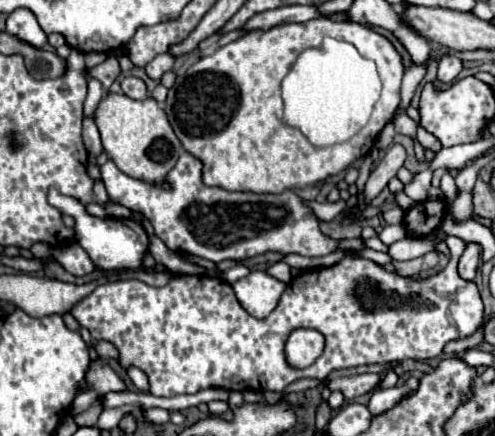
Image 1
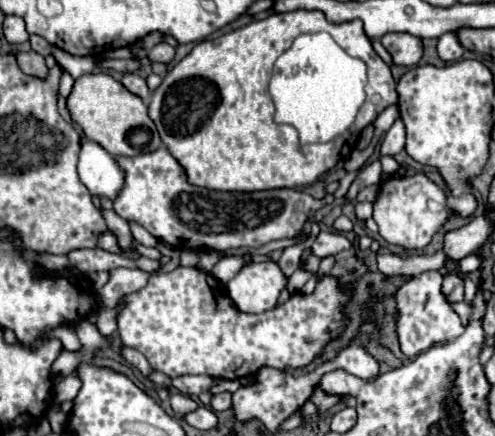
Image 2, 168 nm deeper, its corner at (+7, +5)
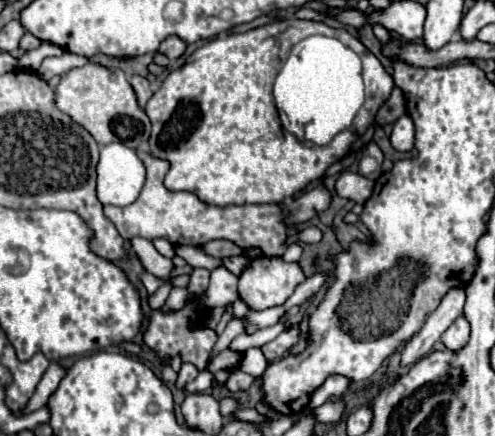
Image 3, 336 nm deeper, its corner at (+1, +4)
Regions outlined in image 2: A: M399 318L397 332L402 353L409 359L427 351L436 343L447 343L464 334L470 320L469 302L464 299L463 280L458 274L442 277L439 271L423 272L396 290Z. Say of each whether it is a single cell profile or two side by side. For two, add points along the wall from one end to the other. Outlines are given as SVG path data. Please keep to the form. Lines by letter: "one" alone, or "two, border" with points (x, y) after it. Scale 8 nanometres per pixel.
A: two, border (443, 277), (440, 287), (443, 296), (450, 303), (464, 301)

